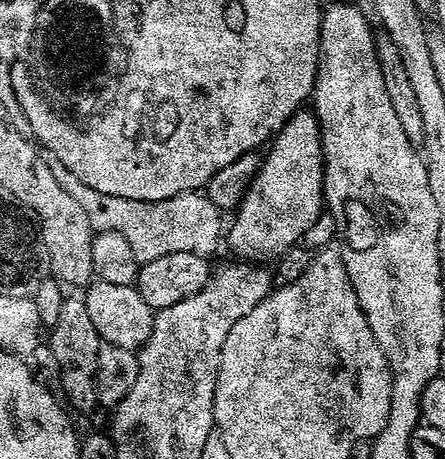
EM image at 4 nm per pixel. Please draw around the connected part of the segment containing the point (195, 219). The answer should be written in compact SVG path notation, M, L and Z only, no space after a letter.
M59 170L55 177L57 182L61 182L63 189L75 199L92 229L96 233L121 234L125 242L129 242L140 265L153 262L157 258L165 258L165 254L197 254L211 258L219 248L219 240L221 244L225 228L224 225L223 228L219 225L220 210L213 206L213 202L206 195L199 192L186 192L165 202L146 204L97 194L97 190L89 190L89 186L85 186L85 182L81 182L71 172Z

